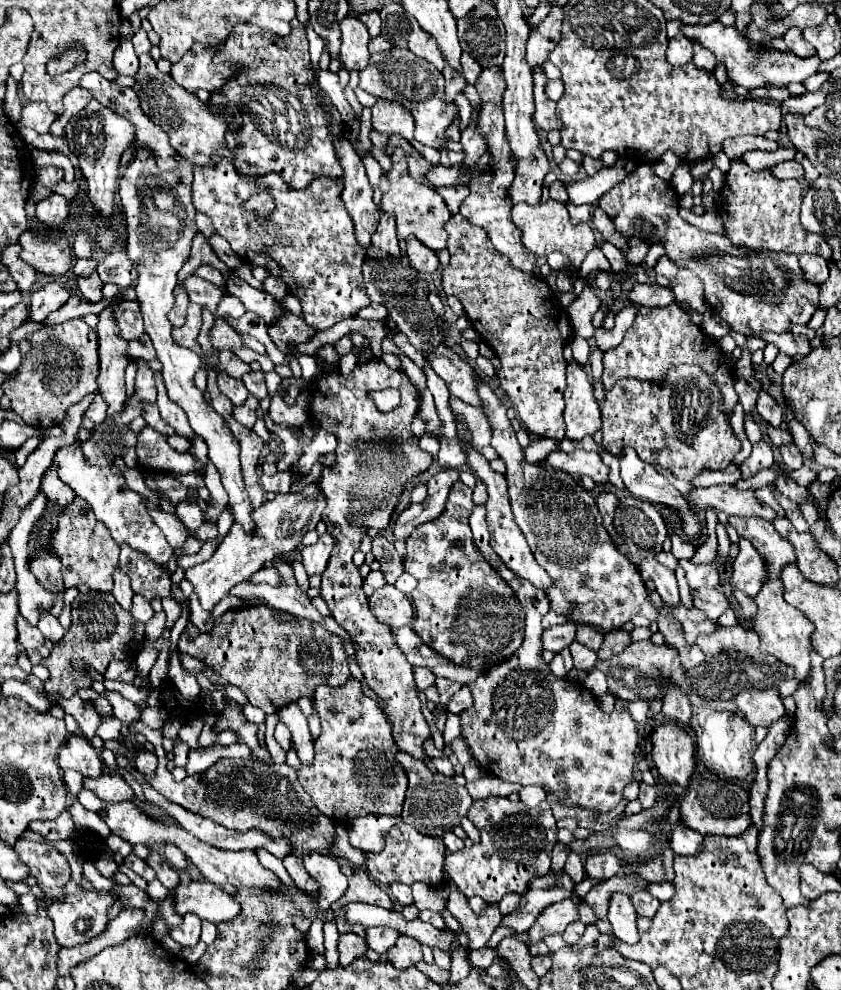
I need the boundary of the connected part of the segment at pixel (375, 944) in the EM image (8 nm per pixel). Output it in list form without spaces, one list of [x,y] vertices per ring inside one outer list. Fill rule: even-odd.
[[[369,927],[367,929],[367,945],[369,949],[385,955],[389,947],[399,939],[399,931],[393,931],[389,927]]]

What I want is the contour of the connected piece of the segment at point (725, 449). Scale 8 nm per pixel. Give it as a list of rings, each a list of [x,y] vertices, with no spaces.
[[[699,365],[671,367],[661,383],[627,377],[617,381],[611,391],[603,389],[603,393],[605,399],[599,405],[603,415],[603,447],[613,455],[621,455],[623,447],[633,447],[643,461],[671,471],[677,479],[691,481],[703,469],[725,469],[741,451],[741,441],[737,439],[729,423],[729,413],[723,407],[723,395]]]

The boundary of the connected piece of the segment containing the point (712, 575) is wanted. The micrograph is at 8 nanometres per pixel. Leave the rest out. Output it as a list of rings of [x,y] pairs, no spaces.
[[[687,559],[681,561],[687,581],[691,589],[701,589],[701,587],[719,587],[719,573],[713,565],[693,565]]]

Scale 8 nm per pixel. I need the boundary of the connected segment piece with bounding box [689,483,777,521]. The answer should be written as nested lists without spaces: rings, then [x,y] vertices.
[[[713,485],[713,487],[699,487],[693,489],[689,501],[699,509],[715,507],[727,515],[741,515],[741,517],[761,517],[765,521],[773,521],[777,513],[755,497],[753,489],[737,489],[735,485]]]

